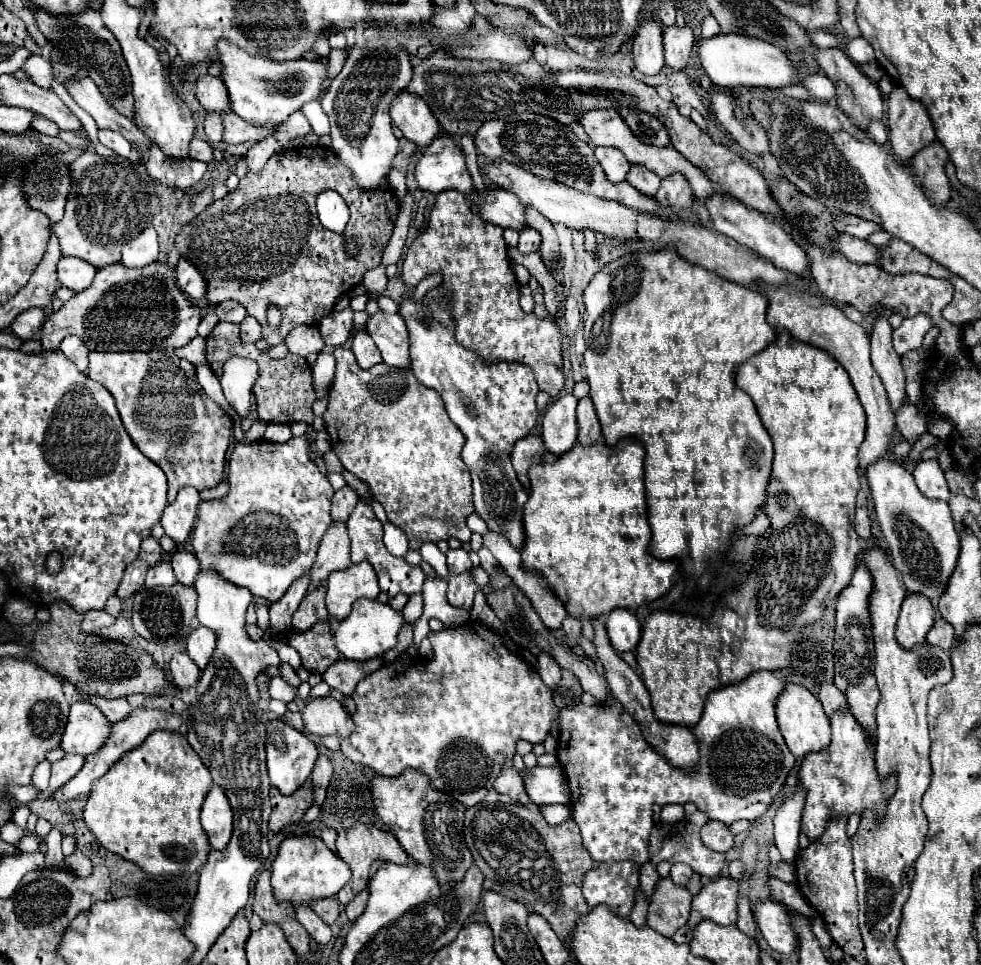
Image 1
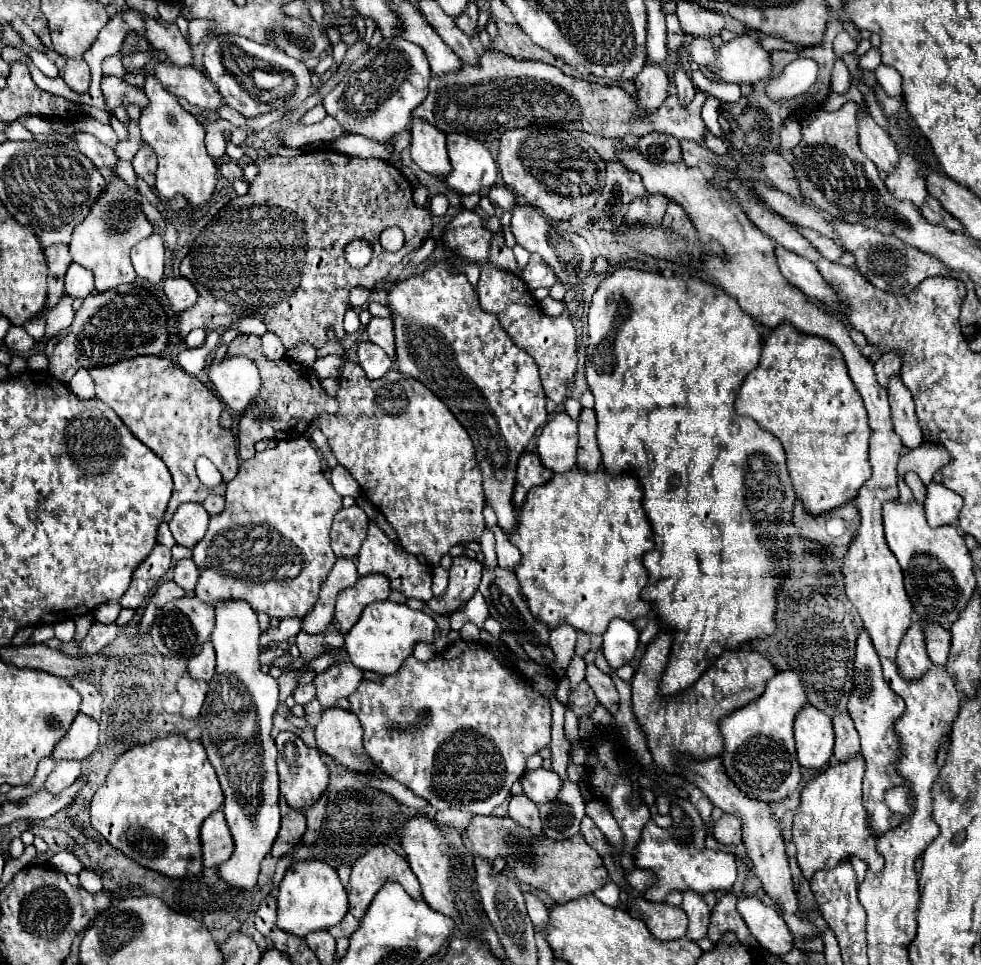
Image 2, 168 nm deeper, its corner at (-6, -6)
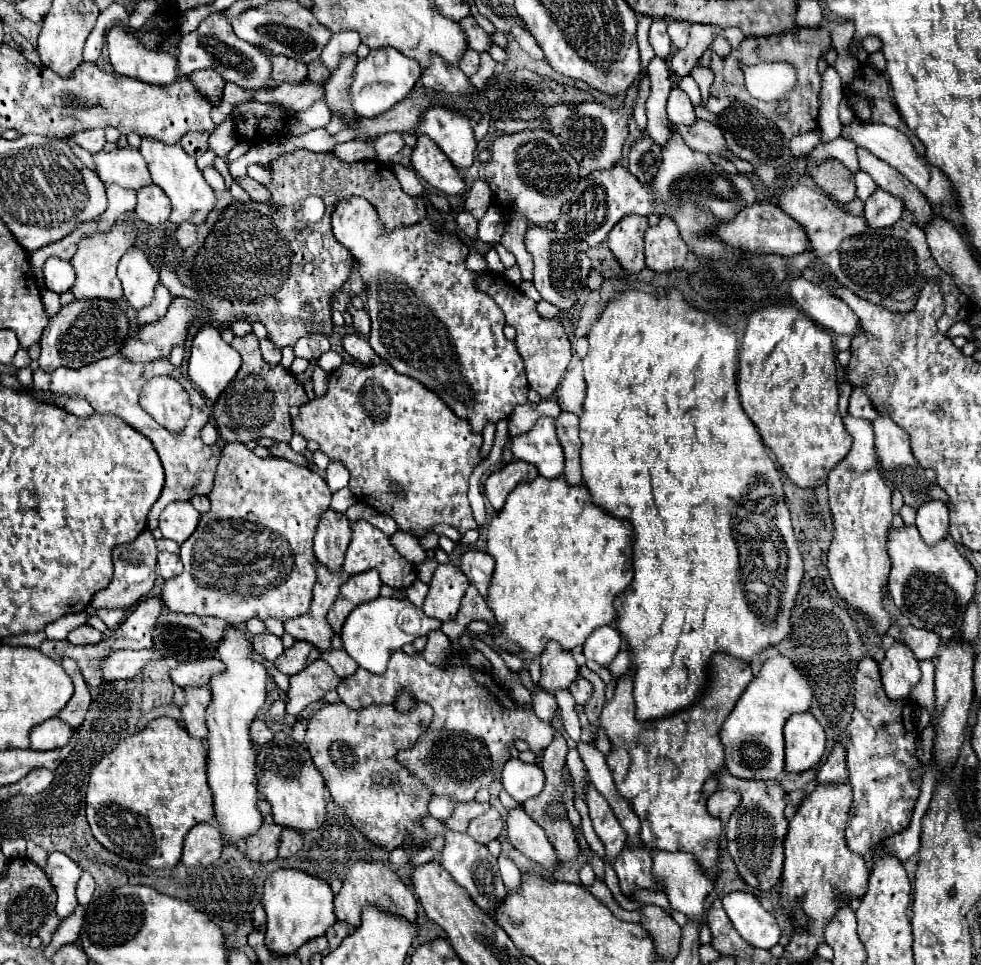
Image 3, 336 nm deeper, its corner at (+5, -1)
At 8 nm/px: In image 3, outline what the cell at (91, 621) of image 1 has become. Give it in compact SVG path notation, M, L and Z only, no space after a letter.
M79 626L73 632L69 632L67 640L71 644L97 644L97 642L103 640L103 634L97 632L95 628L91 628L91 626Z

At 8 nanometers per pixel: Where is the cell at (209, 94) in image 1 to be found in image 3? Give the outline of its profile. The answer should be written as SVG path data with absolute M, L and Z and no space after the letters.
M115 24L107 34L109 60L115 74L139 78L149 84L171 84L179 76L175 58L161 50L147 50L127 26Z

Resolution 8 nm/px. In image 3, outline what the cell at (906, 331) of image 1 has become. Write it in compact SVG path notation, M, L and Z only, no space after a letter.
M853 386L851 398L849 398L849 414L855 418L865 418L869 422L873 422L879 414L873 410L873 404L869 402L865 388L863 386Z

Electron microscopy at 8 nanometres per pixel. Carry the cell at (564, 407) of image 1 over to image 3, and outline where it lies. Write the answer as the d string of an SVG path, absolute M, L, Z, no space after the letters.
M539 418L535 426L511 440L511 452L515 460L537 466L545 478L559 478L563 474L563 450L555 434L553 418Z

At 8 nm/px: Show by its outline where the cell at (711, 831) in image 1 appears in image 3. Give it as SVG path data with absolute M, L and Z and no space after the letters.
M717 788L707 802L707 808L713 816L721 818L723 824L727 824L731 812L737 808L737 804L741 802L741 792L735 788Z

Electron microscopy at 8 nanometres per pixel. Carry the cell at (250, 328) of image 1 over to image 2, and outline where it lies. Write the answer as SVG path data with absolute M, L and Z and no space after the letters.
M264 333L262 337L262 353L264 353L264 357L266 359L272 359L272 361L278 361L278 359L282 359L284 357L284 353L286 353L286 349L284 349L284 345L282 345L282 341L274 335L274 333Z

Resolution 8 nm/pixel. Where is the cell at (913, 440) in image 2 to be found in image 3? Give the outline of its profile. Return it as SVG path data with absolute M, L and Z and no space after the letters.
M879 416L873 422L875 428L875 450L877 450L877 460L879 460L879 468L883 468L889 474L881 474L883 480L887 482L887 486L897 488L903 494L903 500L907 506L913 506L915 510L929 502L929 488L933 482L929 482L923 474L921 464L915 460L911 448L909 448L909 436L905 434L905 430L901 430L897 424L893 424L893 420L889 416Z

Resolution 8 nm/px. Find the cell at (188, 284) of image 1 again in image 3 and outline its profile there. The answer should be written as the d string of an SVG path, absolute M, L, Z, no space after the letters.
M159 284L157 290L155 290L155 298L153 298L151 306L147 306L145 310L139 310L139 312L137 312L137 322L139 322L141 326L143 326L143 324L157 322L159 318L165 316L165 312L167 312L171 300L173 300L173 296L169 294L169 290L167 290L163 284Z

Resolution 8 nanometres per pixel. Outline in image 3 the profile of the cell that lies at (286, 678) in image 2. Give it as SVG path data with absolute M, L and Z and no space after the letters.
M295 642L293 644L293 648L289 648L289 650L285 650L279 658L277 658L277 662L275 662L275 666L277 666L277 670L279 672L283 672L283 674L287 674L287 676L293 676L293 674L297 674L297 672L301 672L303 668L307 668L311 662L315 662L317 658L319 658L319 650L315 648L315 646L311 646L309 642Z

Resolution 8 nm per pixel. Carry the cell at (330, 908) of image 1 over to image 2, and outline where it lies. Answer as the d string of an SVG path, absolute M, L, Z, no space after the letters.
M346 913L344 919L342 919L338 925L330 927L328 931L330 931L336 939L338 939L338 937L350 937L350 935L358 929L358 925L360 925L360 921L358 921L352 913Z

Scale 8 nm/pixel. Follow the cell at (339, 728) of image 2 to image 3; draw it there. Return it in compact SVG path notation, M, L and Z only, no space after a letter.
M419 702L413 712L397 714L393 706L367 706L361 710L347 708L345 704L327 704L317 710L309 718L307 734L305 734L305 748L311 752L311 758L317 770L323 774L331 798L343 810L343 814L351 820L351 824L361 830L361 834L383 850L395 850L405 844L421 846L427 840L427 832L421 826L421 820L429 816L427 804L431 802L431 790L407 768L395 760L397 750L409 750L417 738L429 728L433 718L433 708L425 702Z

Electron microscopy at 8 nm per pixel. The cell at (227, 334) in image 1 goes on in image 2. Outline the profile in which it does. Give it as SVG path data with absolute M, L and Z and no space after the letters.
M238 335L226 351L230 357L245 355L251 359L260 369L262 375L262 393L256 397L256 403L252 407L246 407L242 413L240 425L238 425L238 455L240 459L250 459L254 455L254 443L260 439L294 439L304 435L304 431L310 427L312 421L316 421L322 413L336 413L338 401L320 387L320 381L312 367L306 367L302 363L296 363L288 357L282 357L278 361L264 359L260 351L260 337L258 335Z

